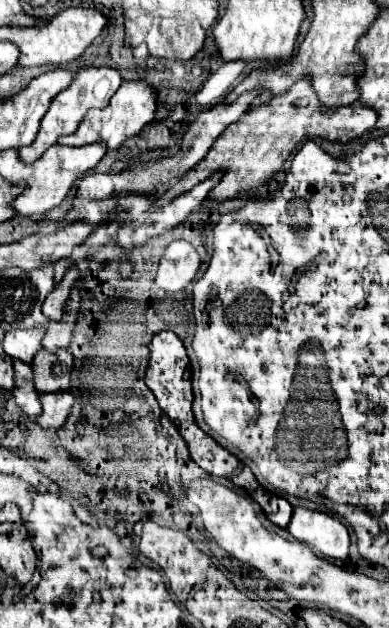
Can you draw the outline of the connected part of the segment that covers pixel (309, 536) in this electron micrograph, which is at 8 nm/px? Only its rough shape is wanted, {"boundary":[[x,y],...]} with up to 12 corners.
{"boundary":[[294,508],[288,532],[346,560],[346,526],[320,510]]}

